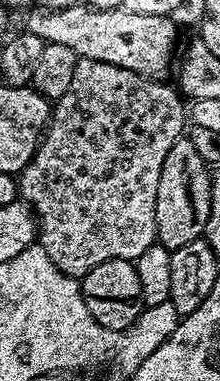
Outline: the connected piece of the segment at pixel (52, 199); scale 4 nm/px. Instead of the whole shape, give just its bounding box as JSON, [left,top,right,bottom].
[17,58,185,279]

